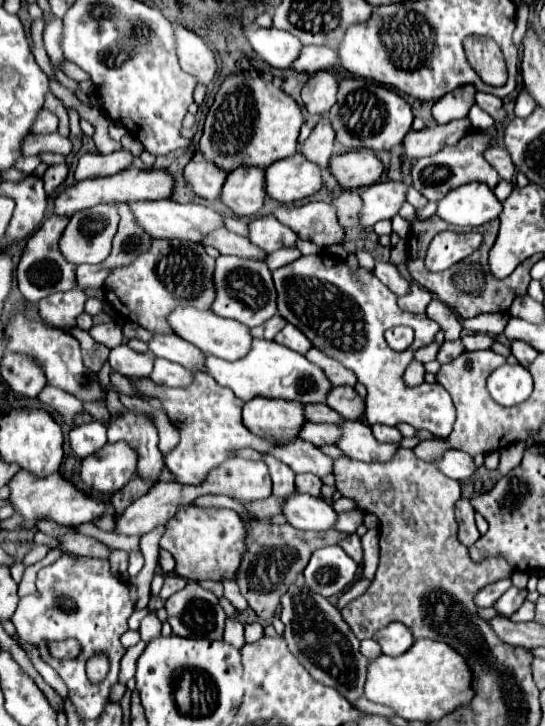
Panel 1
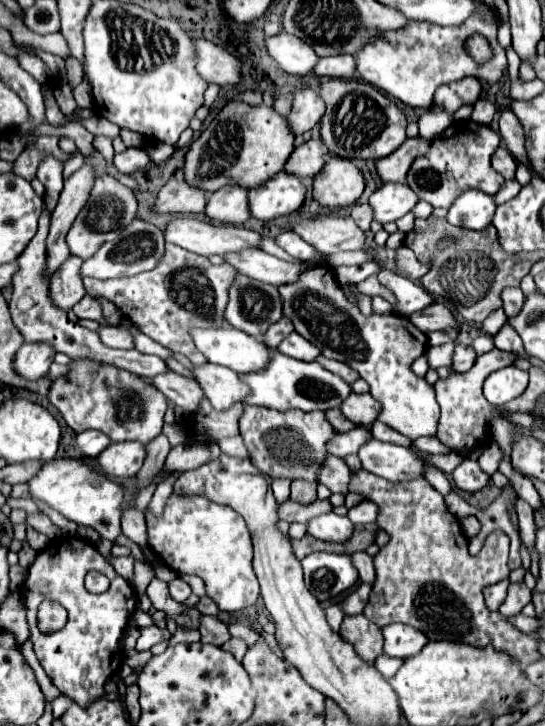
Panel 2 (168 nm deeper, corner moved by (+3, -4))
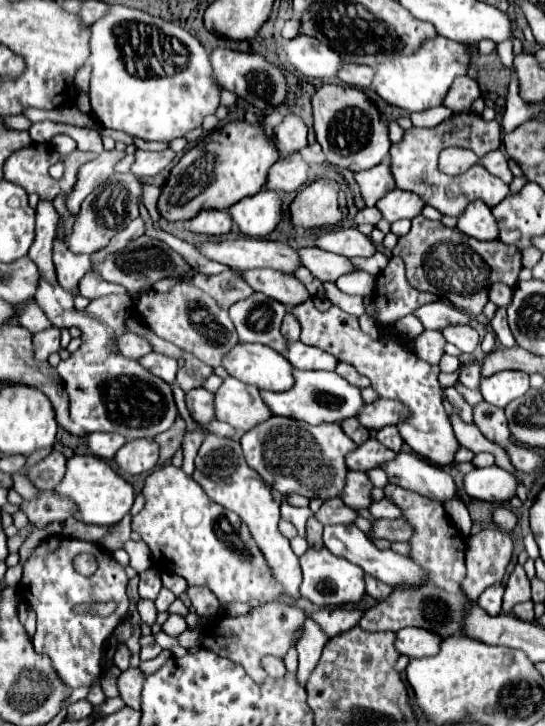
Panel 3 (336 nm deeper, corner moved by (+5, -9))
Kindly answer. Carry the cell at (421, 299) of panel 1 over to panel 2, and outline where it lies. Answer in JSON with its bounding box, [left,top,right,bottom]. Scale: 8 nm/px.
[410,302,460,334]

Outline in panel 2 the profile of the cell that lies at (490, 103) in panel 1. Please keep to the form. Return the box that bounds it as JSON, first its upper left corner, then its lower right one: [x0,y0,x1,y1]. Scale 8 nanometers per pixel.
[500,110,528,166]

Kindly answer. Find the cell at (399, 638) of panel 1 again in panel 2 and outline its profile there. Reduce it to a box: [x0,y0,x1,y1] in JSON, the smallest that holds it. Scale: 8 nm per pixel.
[382,624,428,658]

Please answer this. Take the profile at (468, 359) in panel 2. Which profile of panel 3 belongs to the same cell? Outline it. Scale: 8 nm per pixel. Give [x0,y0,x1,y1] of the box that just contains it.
[458,359,480,389]

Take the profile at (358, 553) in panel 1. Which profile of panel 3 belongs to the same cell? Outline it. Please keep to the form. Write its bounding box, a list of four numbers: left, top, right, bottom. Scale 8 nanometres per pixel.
[364,575,392,599]

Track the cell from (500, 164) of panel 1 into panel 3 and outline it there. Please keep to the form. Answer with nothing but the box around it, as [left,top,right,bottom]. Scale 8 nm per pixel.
[478,149,512,183]

